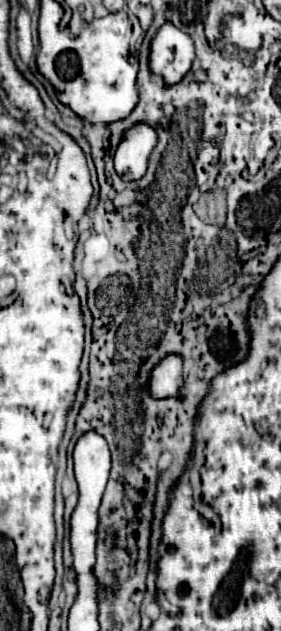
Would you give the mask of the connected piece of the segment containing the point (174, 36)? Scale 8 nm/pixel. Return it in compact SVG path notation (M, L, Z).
M166 22L152 40L150 68L160 74L166 84L176 84L190 70L194 60L194 42L188 34Z

